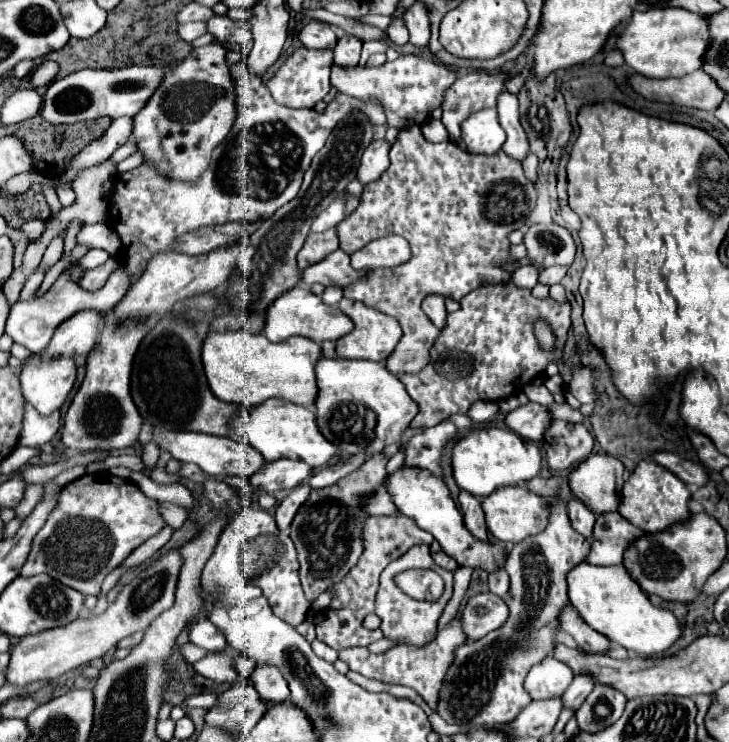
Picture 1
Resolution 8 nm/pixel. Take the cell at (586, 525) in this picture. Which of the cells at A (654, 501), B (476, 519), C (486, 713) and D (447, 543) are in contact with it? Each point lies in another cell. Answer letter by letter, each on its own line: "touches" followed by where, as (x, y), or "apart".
A: apart
B: apart
C: touches (573, 527)
D: apart

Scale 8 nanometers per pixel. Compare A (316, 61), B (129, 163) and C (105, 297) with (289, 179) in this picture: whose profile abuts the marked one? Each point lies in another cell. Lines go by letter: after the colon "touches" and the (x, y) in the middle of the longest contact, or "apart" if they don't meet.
A: touches (282, 104)
B: touches (131, 169)
C: touches (128, 269)

